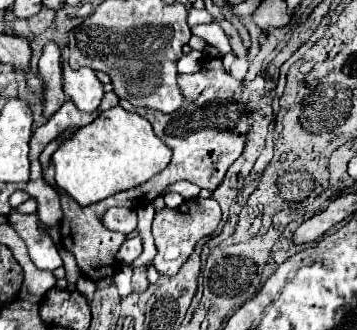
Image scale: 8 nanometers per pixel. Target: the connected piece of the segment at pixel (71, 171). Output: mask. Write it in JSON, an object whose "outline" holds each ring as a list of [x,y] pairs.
{"outline":[[[115,106],[101,112],[95,122],[81,126],[53,152],[51,160],[55,166],[55,184],[79,206],[89,206],[159,174],[169,164],[171,150],[153,134],[149,120]]]}

